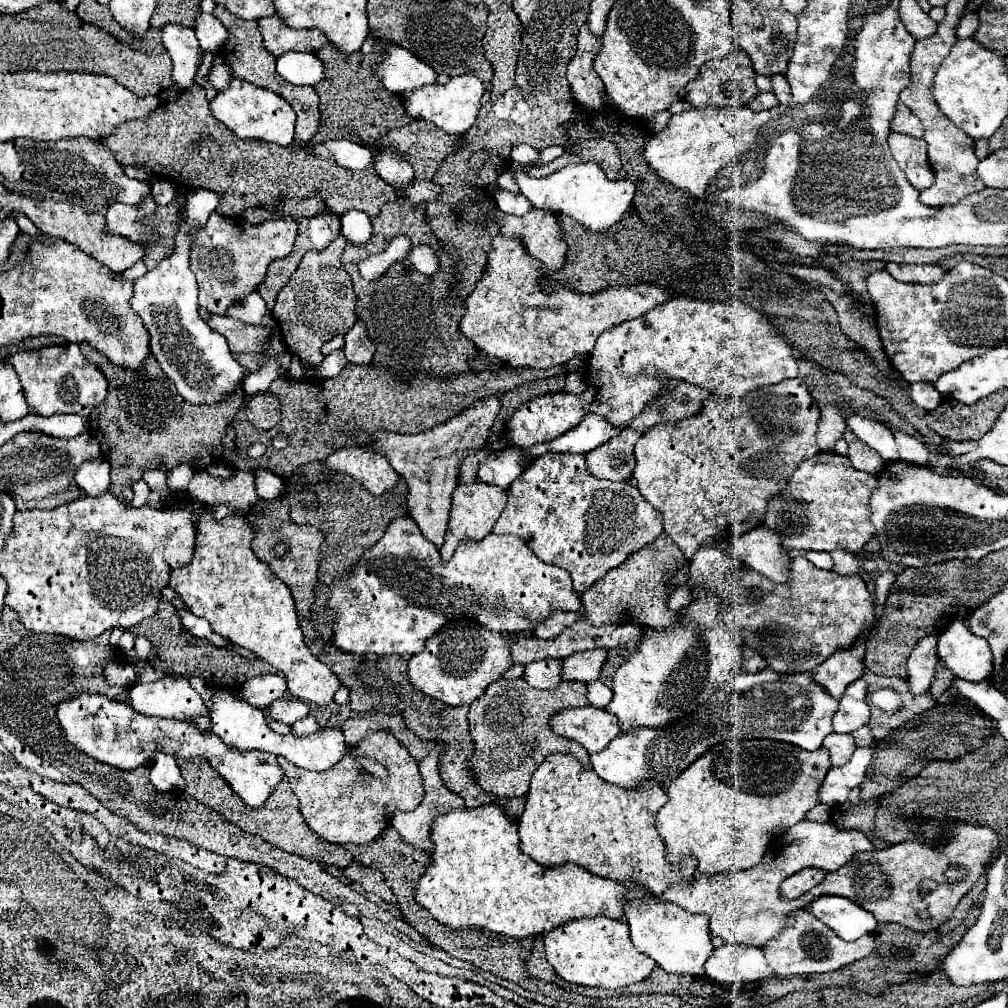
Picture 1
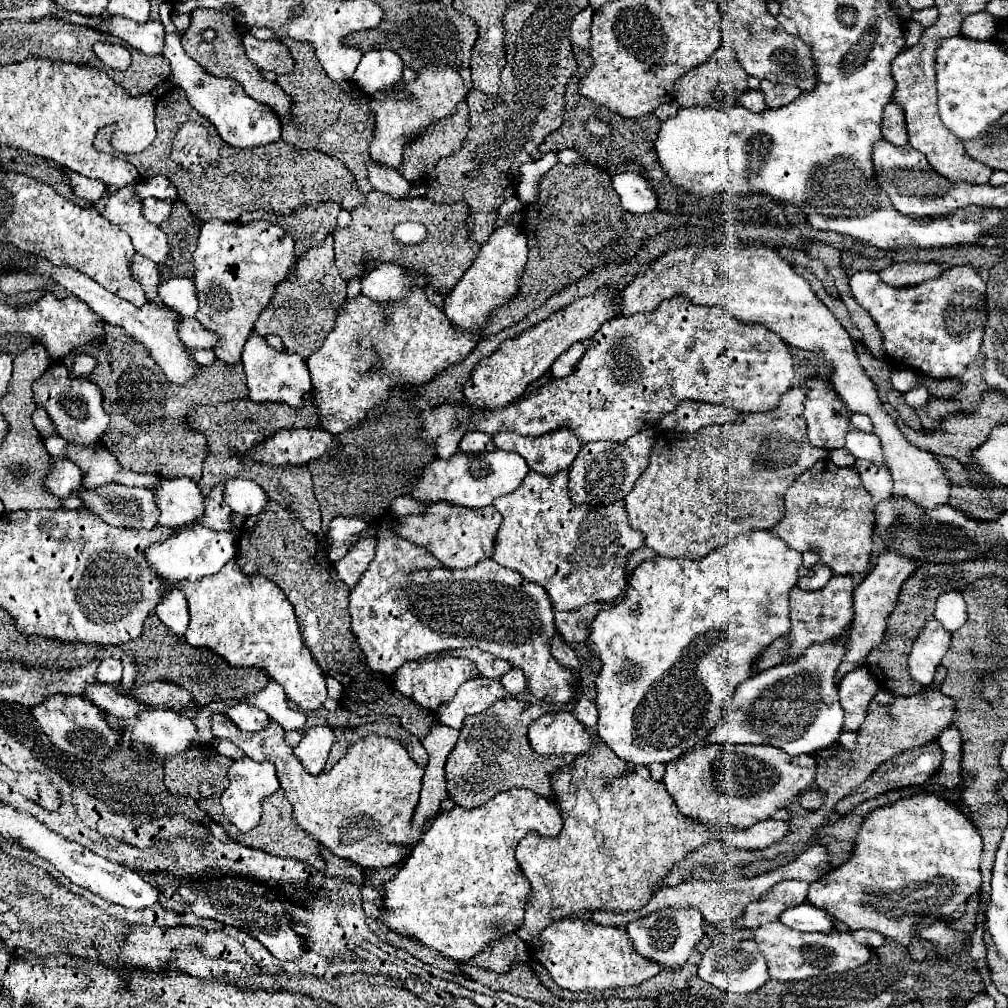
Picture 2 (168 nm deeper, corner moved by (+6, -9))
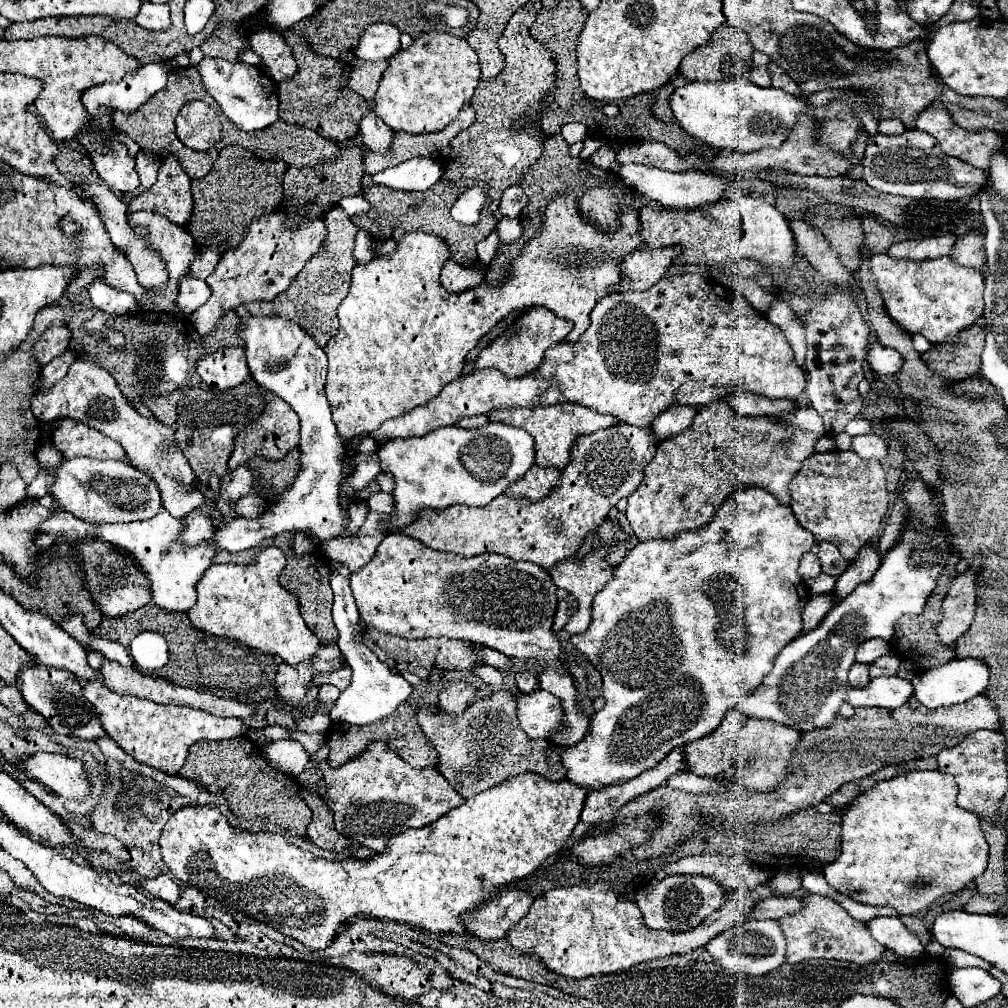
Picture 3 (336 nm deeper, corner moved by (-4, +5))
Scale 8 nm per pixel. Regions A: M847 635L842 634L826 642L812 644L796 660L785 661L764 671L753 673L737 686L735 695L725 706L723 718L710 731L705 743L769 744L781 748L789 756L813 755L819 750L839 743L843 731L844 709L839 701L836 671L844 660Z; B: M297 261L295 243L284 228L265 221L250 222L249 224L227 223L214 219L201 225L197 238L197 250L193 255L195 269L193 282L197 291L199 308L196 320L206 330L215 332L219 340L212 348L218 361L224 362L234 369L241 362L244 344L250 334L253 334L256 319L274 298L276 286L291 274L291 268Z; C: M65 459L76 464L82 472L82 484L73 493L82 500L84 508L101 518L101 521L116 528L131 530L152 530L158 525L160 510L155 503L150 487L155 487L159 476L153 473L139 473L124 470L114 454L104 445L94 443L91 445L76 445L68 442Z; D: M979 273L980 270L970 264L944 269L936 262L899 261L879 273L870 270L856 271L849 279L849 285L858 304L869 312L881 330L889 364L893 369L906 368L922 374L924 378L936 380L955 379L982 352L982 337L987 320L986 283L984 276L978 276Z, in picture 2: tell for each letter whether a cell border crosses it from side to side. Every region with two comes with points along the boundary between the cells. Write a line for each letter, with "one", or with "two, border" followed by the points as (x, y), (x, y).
A: one
B: one
C: two, border (83, 487), (93, 488), (96, 485), (116, 482), (128, 486), (143, 486), (148, 489)
D: two, border (944, 269), (938, 277), (901, 287), (889, 285), (879, 277), (879, 273)

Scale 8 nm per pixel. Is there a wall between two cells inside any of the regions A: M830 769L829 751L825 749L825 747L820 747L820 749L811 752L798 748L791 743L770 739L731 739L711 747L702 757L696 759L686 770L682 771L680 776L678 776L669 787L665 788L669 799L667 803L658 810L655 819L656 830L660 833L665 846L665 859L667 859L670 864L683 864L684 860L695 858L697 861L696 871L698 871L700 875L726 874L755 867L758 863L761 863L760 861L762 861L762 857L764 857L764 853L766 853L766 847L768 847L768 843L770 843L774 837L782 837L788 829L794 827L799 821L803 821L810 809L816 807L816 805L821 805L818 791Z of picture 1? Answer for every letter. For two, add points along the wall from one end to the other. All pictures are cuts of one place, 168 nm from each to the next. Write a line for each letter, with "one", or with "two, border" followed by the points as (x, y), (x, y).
A: one

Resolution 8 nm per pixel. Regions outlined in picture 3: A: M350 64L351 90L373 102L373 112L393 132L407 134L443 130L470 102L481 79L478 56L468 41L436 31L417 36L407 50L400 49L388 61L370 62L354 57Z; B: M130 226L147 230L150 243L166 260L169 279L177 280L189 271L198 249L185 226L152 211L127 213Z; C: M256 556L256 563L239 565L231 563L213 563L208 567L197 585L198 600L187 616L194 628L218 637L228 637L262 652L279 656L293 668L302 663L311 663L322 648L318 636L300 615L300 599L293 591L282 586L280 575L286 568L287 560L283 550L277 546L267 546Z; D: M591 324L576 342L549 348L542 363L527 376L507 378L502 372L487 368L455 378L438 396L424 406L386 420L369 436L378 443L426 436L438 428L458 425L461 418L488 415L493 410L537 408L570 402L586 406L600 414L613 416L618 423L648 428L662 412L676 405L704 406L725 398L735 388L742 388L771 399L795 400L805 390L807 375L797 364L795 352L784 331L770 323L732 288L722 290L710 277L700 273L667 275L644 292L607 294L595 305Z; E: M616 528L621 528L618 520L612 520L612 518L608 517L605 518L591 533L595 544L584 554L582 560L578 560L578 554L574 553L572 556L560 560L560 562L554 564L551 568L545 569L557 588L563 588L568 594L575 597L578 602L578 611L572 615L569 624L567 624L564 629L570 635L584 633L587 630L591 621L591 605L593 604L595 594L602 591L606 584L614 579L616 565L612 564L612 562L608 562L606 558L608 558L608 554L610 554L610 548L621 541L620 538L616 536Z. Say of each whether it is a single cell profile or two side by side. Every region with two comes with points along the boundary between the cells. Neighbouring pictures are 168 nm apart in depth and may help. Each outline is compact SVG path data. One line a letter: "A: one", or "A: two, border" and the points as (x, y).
A: two, border (387, 61), (387, 66), (379, 79), (372, 101)
B: one
C: one
D: one
E: one

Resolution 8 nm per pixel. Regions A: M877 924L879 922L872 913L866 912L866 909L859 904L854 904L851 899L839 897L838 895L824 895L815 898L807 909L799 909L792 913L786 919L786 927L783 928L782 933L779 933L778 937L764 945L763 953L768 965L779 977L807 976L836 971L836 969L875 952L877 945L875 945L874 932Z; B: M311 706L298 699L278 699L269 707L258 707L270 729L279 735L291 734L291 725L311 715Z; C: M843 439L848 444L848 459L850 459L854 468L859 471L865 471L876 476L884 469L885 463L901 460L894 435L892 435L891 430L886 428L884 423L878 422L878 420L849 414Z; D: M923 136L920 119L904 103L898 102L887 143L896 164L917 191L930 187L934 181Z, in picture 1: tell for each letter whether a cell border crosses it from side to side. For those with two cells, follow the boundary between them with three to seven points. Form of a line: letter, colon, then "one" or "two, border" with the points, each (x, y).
A: two, border (806, 909), (844, 940), (850, 941), (863, 934), (873, 934)
B: two, border (269, 707), (269, 714), (273, 718), (290, 725)
C: two, border (847, 427), (849, 426), (884, 463)
D: two, border (891, 131), (907, 134), (922, 138)

